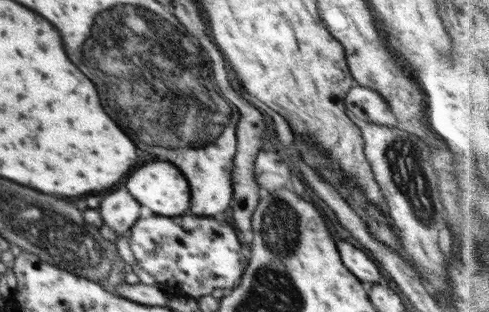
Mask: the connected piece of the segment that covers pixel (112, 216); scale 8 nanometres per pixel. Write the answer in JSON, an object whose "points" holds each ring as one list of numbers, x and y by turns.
{"points":[[120,187,114,193,110,193,108,197,104,197,104,201,98,208,103,224,108,225,117,238,131,230,136,220,140,218,138,201,124,187]]}

